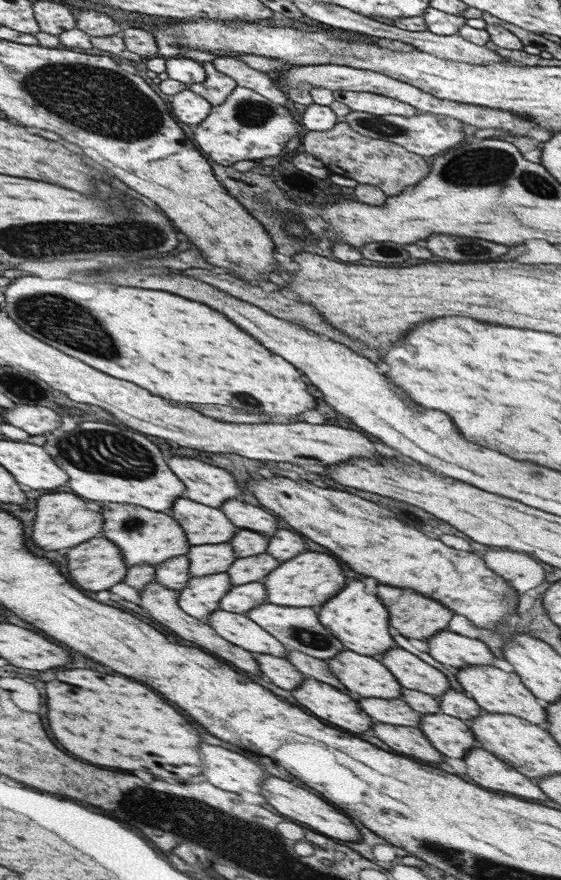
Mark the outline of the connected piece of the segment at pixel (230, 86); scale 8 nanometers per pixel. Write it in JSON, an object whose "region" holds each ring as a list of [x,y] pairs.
{"region":[[[200,62],[206,73],[206,80],[200,84],[190,84],[188,88],[196,94],[202,95],[212,106],[222,104],[236,88],[237,82],[216,70],[213,62]]]}

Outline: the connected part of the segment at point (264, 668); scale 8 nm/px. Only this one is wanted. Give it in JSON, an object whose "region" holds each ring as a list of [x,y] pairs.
{"region":[[[255,653],[259,669],[270,682],[284,690],[294,690],[306,677],[286,658],[272,656],[271,654]]]}

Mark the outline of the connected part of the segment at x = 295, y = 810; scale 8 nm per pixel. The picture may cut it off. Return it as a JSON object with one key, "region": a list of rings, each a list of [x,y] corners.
{"region":[[[268,776],[263,780],[261,784],[260,794],[265,798],[272,809],[275,809],[279,814],[284,814],[285,818],[292,818],[292,820],[298,820],[302,822],[304,826],[310,826],[310,829],[320,832],[320,834],[326,834],[330,838],[338,838],[338,840],[350,840],[350,842],[356,842],[360,840],[360,832],[358,828],[350,822],[348,816],[340,814],[338,810],[334,810],[334,806],[330,806],[328,802],[324,802],[322,798],[310,794],[308,790],[302,790],[298,786],[294,786],[292,782],[286,782],[286,780],[280,780],[276,776]]]}

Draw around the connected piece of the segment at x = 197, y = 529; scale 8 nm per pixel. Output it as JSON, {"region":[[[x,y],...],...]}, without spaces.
{"region":[[[178,498],[176,506],[168,509],[184,530],[188,530],[188,542],[198,544],[220,544],[228,542],[238,530],[218,508],[210,508],[188,498]]]}

